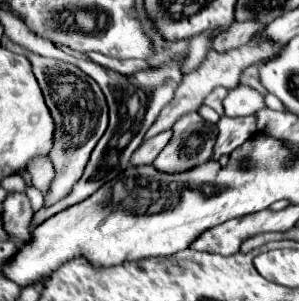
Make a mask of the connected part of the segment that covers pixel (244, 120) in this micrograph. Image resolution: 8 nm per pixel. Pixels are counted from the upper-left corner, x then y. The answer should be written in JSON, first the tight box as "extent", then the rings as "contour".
{"extent":[214,114,256,160],"contour":[[[256,114],[228,118],[222,116],[218,122],[218,140],[214,146],[214,158],[218,160],[222,154],[230,154],[234,148],[242,146],[250,136],[256,134]]]}

